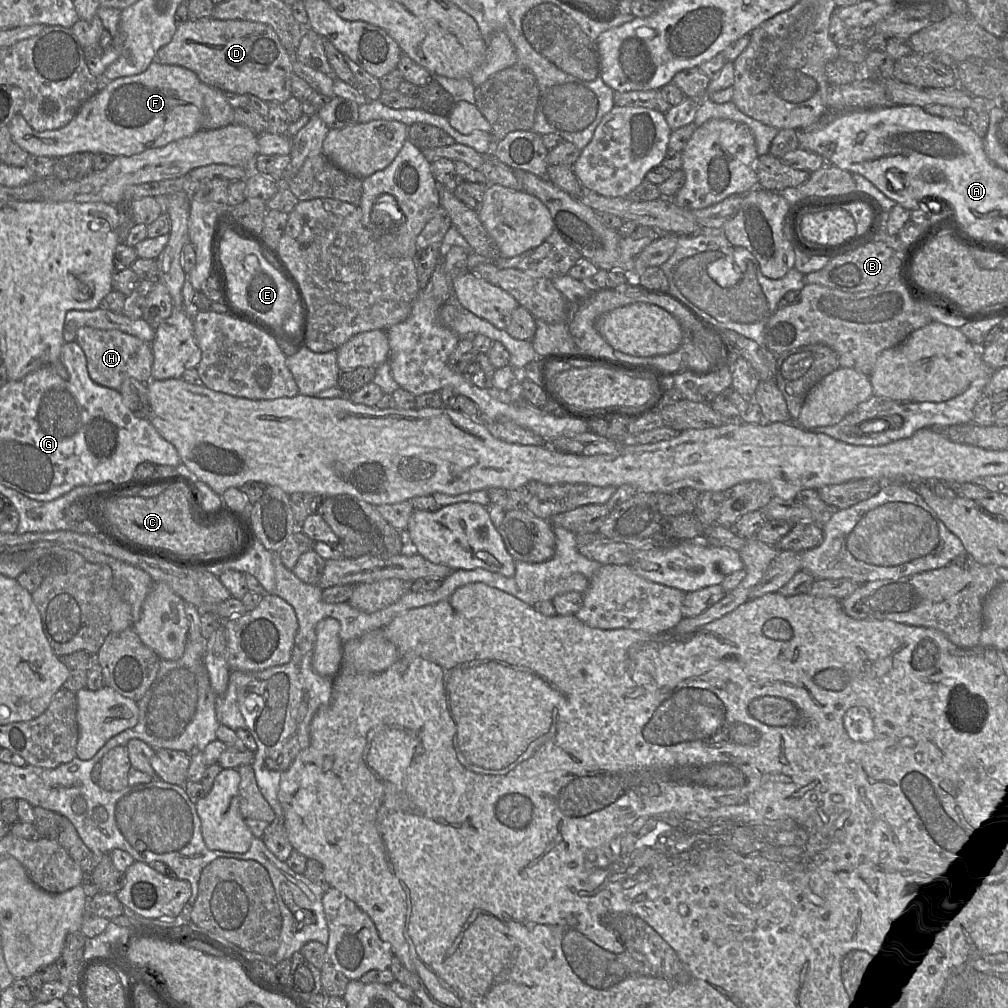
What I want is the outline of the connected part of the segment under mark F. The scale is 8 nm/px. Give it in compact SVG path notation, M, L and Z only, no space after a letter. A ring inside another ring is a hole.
M153 61L144 72L114 79L105 88L98 90L62 128L38 132L20 113L11 119L7 127L12 140L30 155L59 158L78 152L87 152L109 154L113 157L131 156L146 149L165 146L202 129L204 100L199 90L200 84L198 76L189 69Z

